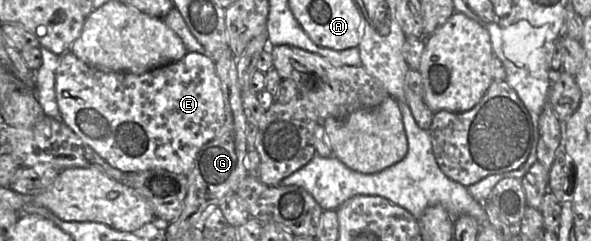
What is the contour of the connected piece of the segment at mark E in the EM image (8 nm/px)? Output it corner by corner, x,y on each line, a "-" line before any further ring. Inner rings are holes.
70,50
61,55
59,66
55,74
55,94
63,122
95,152
97,152
112,167
125,172
139,172
150,169
164,169
166,171
188,175
191,171
199,150
208,142
215,139
225,124
226,112
221,82
215,70
215,62
211,57
197,52
188,52
181,60
167,66
149,71
141,75
126,73
109,73
95,69
80,59

